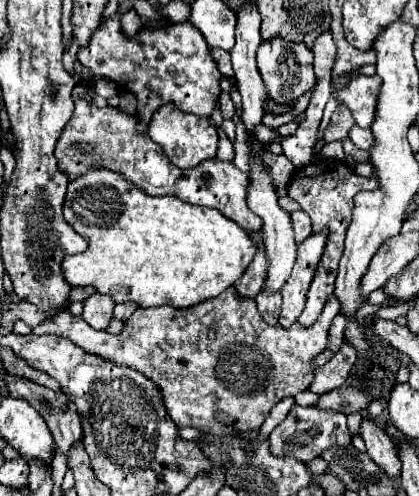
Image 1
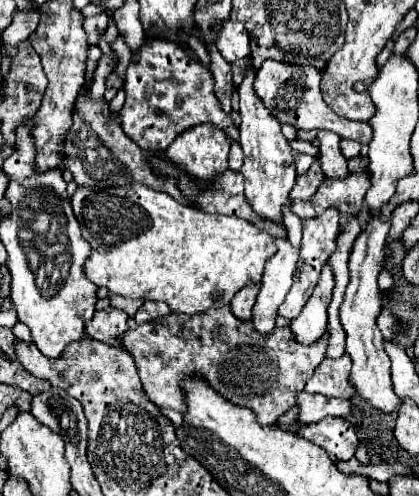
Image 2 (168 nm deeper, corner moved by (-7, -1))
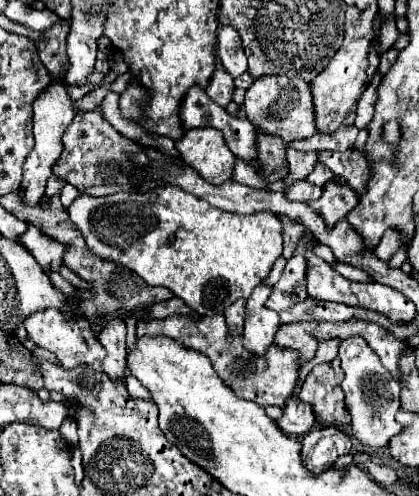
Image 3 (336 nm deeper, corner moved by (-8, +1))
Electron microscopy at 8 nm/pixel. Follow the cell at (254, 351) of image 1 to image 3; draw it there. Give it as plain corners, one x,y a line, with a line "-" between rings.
170,316
168,320
150,320
150,322
140,320
136,334
138,336
164,334
164,336
170,336
170,338
182,342
186,348
200,350
202,354
206,354
210,358
218,376
234,390
234,394
238,398
256,402
262,408
284,406
286,398
292,394
292,388
296,386
296,380
298,380
296,352
280,350
280,348
272,346
272,348
268,348
268,352
264,356
248,356
248,352
244,352
244,346
240,344
240,336
228,334
224,316
212,316
212,318
204,316
200,320
192,320
186,316

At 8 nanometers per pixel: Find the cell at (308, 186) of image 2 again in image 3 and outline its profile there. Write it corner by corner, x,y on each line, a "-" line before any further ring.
318,162
318,164
314,166
314,170
312,170
312,174
308,176
308,182
318,184
318,186
324,186
332,176
334,176
334,174
330,172
330,168
326,168
322,162

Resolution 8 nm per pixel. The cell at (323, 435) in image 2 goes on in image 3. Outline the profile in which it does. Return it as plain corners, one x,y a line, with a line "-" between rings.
316,428
302,438
300,458
312,476
328,470
340,456
350,454
352,442
338,428

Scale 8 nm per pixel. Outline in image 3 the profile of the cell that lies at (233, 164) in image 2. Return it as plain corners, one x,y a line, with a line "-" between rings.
236,160
234,180
238,184
246,184
246,186
252,186
252,188
266,188
266,182
262,178
258,178
256,170
252,166
248,166
244,160

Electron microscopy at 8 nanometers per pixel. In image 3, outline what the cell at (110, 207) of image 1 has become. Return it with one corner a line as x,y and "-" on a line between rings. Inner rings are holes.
162,186
162,188
154,188
148,192
120,192
120,194
112,194
112,196
104,196
104,198
94,198
88,194
80,194
68,208
68,214
72,218
72,222
80,228
80,232
84,234
86,244
90,246
92,252
96,252
100,258
104,260
112,260
116,264
124,264
126,268
132,268
134,272
138,272
140,278
144,278
144,282
148,286
166,286
174,292
174,296
182,298
186,302
186,306
190,306
194,312
198,312
200,316
214,316
214,314
222,314
232,302
236,302
238,298
248,300
252,290
270,274
274,262
282,256
282,222
280,216
274,212
256,212
256,214
236,214
236,212
224,212
214,208
212,204
208,204
206,200
182,190
180,186
-
168,236
174,236
174,244
168,244

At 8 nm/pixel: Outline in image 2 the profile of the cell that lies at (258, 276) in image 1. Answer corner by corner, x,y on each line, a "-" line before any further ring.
259,284
243,286
243,290
239,290
239,294
235,294
235,298
231,300
233,314
241,320
251,320
251,310
253,310
257,294
259,294

